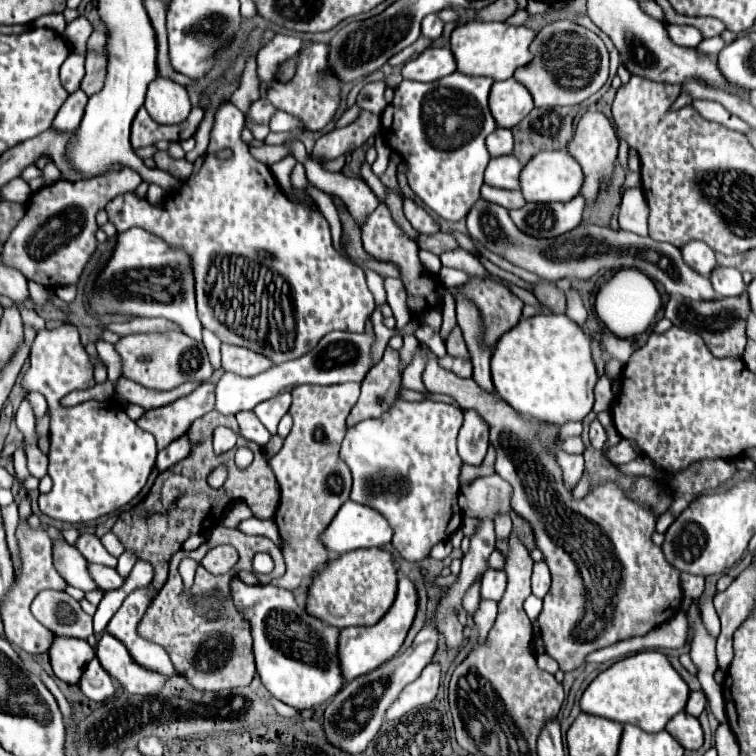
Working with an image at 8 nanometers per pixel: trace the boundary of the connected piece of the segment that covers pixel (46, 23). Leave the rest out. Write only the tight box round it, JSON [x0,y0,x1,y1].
[34,14,66,34]

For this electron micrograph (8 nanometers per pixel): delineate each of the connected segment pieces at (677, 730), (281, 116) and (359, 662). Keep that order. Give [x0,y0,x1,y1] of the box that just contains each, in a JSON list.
[[666,712,704,750],[270,112,303,132],[338,574,418,680]]

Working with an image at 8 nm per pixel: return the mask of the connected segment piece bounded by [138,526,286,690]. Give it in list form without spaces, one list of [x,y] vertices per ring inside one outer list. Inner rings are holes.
[[[216,526],[212,530],[210,538],[200,548],[196,548],[192,552],[180,550],[172,556],[168,580],[138,626],[138,634],[150,642],[164,646],[166,652],[170,654],[174,666],[178,668],[178,672],[182,672],[182,676],[198,690],[226,690],[226,688],[248,686],[256,676],[250,622],[242,616],[242,612],[236,608],[234,600],[230,598],[230,580],[236,578],[238,572],[242,572],[242,570],[250,572],[250,562],[256,552],[268,552],[276,564],[270,574],[256,576],[260,584],[270,584],[272,580],[276,580],[284,574],[286,564],[284,564],[282,552],[278,550],[278,546],[272,540],[268,540],[264,536],[248,536],[236,528]],[[218,544],[232,544],[240,554],[238,564],[228,574],[222,574],[222,576],[210,574],[200,564],[204,554]],[[188,556],[198,562],[198,570],[196,570],[196,580],[192,586],[192,596],[184,598],[178,564],[182,558],[188,558]]]

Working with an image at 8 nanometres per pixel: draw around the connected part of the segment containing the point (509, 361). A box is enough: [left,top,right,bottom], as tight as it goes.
[492,314,598,426]

